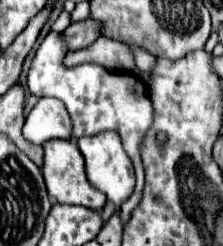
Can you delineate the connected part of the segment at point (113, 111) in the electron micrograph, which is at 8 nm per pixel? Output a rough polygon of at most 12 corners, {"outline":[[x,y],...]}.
{"outline":[[61,33],[36,51],[28,89],[64,101],[76,139],[116,131],[142,199],[140,141],[154,109],[134,73],[64,67]]}

